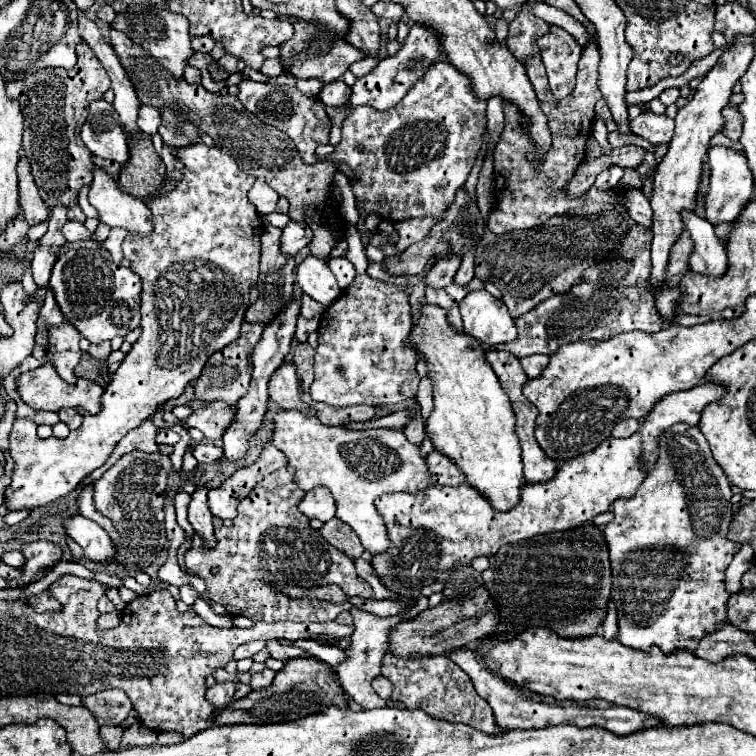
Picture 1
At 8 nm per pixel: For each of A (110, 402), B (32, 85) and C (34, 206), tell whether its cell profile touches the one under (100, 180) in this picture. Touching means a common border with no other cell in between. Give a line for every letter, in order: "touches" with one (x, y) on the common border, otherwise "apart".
A: touches (150, 221)
B: touches (91, 174)
C: apart

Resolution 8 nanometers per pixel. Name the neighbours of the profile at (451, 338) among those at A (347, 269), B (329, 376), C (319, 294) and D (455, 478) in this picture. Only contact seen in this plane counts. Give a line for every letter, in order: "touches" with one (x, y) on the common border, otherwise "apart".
A: apart
B: touches (410, 346)
C: apart
D: touches (453, 462)

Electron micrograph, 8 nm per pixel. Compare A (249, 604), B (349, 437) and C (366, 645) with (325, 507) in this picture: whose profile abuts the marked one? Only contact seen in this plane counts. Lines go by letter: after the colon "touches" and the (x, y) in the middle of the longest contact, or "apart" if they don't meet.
A: touches (299, 509)
B: touches (330, 493)
C: apart

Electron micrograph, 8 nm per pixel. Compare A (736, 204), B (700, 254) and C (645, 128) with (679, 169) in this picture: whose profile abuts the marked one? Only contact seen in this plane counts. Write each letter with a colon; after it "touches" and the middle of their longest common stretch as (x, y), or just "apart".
A: touches (707, 155)
B: touches (682, 218)
C: touches (674, 131)

